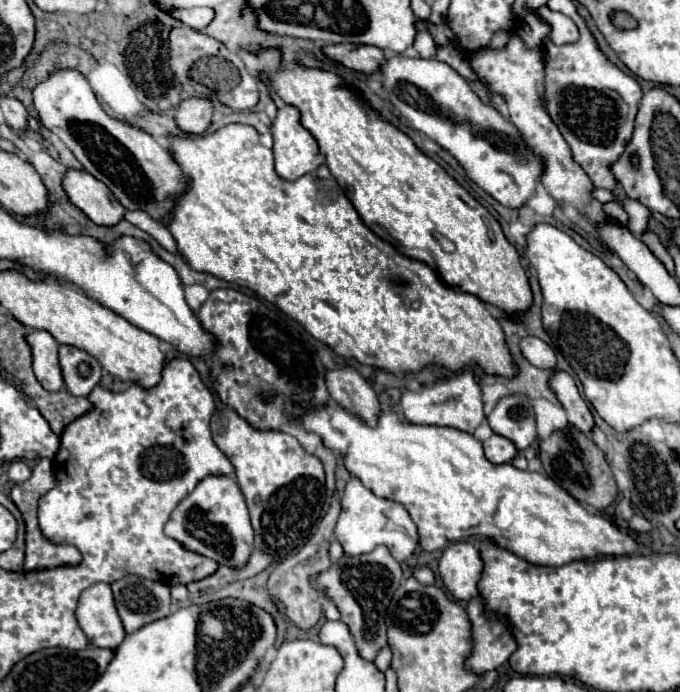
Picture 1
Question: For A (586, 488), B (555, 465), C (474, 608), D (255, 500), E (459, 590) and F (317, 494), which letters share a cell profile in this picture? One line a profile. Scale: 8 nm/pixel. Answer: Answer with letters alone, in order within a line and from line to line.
A B
C
D F
E

